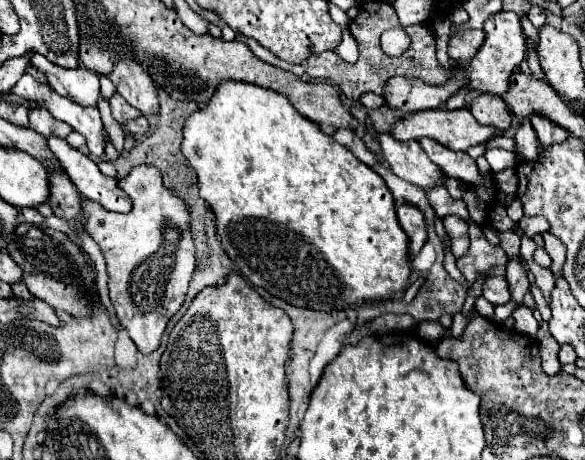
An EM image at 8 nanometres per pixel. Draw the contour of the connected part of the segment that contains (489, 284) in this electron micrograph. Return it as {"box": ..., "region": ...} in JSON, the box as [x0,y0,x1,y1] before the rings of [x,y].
{"box":[482,278,510,306],"region":[[[486,278],[486,282],[484,282],[484,294],[482,296],[488,302],[492,302],[494,306],[506,304],[510,300],[508,282],[504,278]]]}

